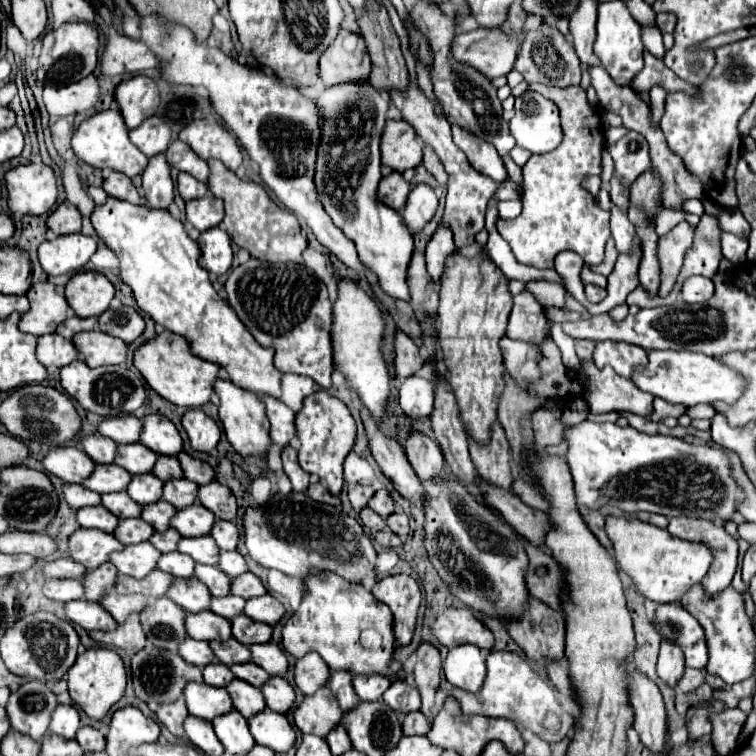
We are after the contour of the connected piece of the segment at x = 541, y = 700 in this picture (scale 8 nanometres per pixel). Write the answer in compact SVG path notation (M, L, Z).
M494 650L486 658L488 674L484 688L478 694L470 694L464 690L452 690L452 696L456 696L462 702L464 714L482 714L492 718L508 718L518 720L526 730L532 730L546 742L560 742L566 738L568 730L574 726L574 716L564 712L560 702L556 700L556 690L538 674L532 670L532 666L514 654L512 660L500 662L500 650Z

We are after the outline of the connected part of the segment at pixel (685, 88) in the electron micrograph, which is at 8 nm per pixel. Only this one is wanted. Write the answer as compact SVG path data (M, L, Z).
M650 52L644 54L644 68L642 72L632 80L632 88L636 92L648 92L654 84L662 84L666 92L684 92L688 96L698 96L700 90L698 86L688 84L686 80L678 78L676 74L672 74L672 70L668 70L664 66L662 60L654 58Z

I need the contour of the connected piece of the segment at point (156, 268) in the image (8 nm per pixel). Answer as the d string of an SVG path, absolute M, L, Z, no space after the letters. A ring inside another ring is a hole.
M108 198L104 206L96 206L90 220L92 220L92 226L98 234L98 238L104 240L104 244L108 248L112 248L112 252L118 256L120 278L124 280L124 284L128 284L132 288L140 310L150 314L150 318L156 324L162 324L170 332L186 336L190 340L192 352L198 354L200 358L212 360L218 366L222 366L230 374L232 384L236 384L244 390L256 392L256 394L268 394L268 396L280 398L282 372L276 370L276 366L272 364L274 350L258 346L258 342L246 330L246 326L240 322L236 312L212 288L208 272L198 262L200 248L196 242L192 242L186 236L180 220L174 220L170 216L170 212L166 212L166 210L152 210L146 206L134 206L130 202L122 202L116 198Z

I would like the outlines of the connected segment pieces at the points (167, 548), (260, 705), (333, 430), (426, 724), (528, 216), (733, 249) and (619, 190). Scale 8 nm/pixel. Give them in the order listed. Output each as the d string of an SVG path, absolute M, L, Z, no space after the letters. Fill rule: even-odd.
M168 528L168 530L164 530L164 532L154 532L152 538L150 538L150 542L152 542L152 546L156 546L160 552L172 552L172 550L176 550L176 544L178 544L180 538L182 538L182 536L180 536L174 528Z
M234 678L228 686L226 686L234 708L244 716L250 718L252 714L258 714L260 710L264 710L266 702L262 698L262 692L256 690L254 686L248 686L248 682L240 682L238 678Z
M324 390L314 392L304 400L302 410L296 414L296 436L300 440L300 450L298 450L300 466L308 474L320 476L320 480L326 482L330 494L338 494L344 486L342 480L344 458L348 456L356 440L356 422L350 416L346 404Z
M412 712L402 718L402 730L406 736L426 734L430 730L430 720L422 712Z
M530 84L528 90L536 90L544 98L552 100L562 118L562 144L548 152L530 156L524 164L522 182L522 214L514 220L496 222L500 236L510 244L518 262L534 268L552 268L556 254L572 250L588 266L596 266L604 260L604 244L610 238L610 212L602 210L594 196L582 186L584 176L602 174L602 150L604 150L604 126L598 114L586 100L582 86L552 88L544 84Z
M722 232L722 254L734 264L746 258L748 247L748 239L739 238L736 234Z
M614 176L612 180L610 180L610 196L612 196L612 202L614 202L614 206L616 208L620 208L622 212L628 208L628 200L626 200L626 192L624 192L624 188L622 186L618 186L620 182L618 182L618 178Z

